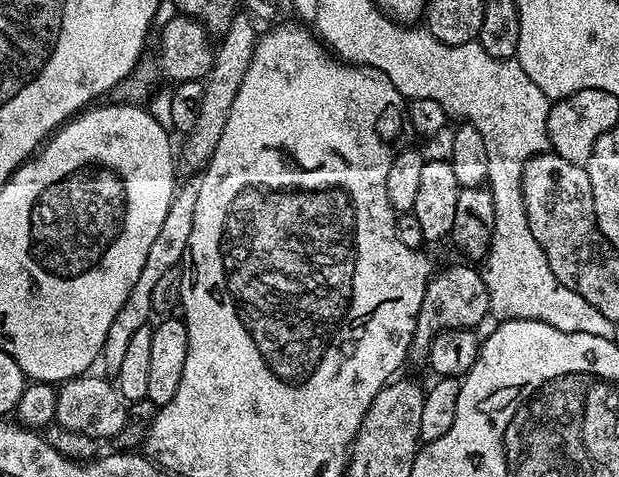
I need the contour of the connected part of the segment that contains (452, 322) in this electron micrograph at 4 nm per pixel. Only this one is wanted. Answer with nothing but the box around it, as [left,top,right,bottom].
[410,263,492,357]

